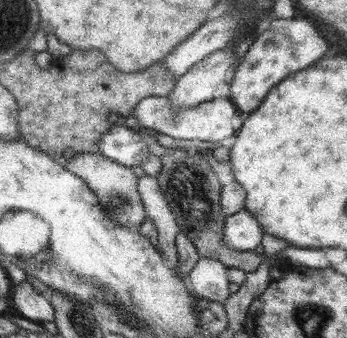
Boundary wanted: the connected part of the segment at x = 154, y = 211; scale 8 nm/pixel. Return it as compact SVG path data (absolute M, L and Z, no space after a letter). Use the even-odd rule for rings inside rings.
M145 174L138 177L138 191L145 207L146 217L155 224L158 249L165 259L165 264L173 268L180 263L176 248L178 225L175 216L155 176Z

